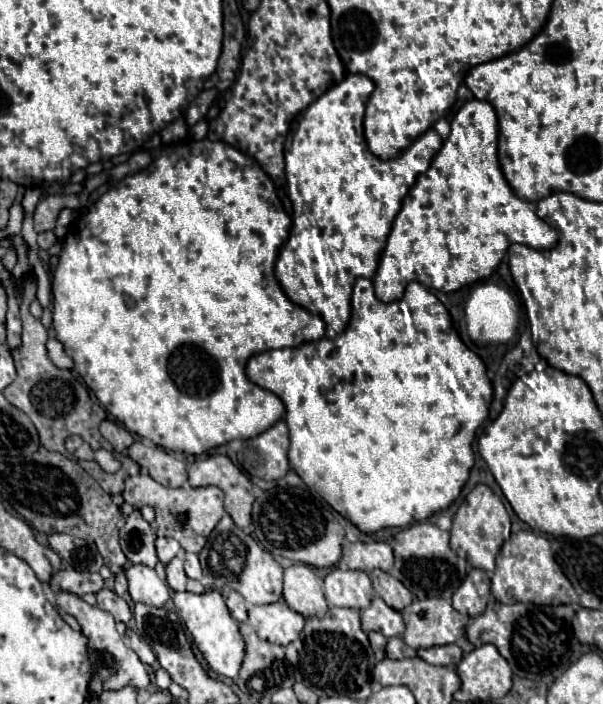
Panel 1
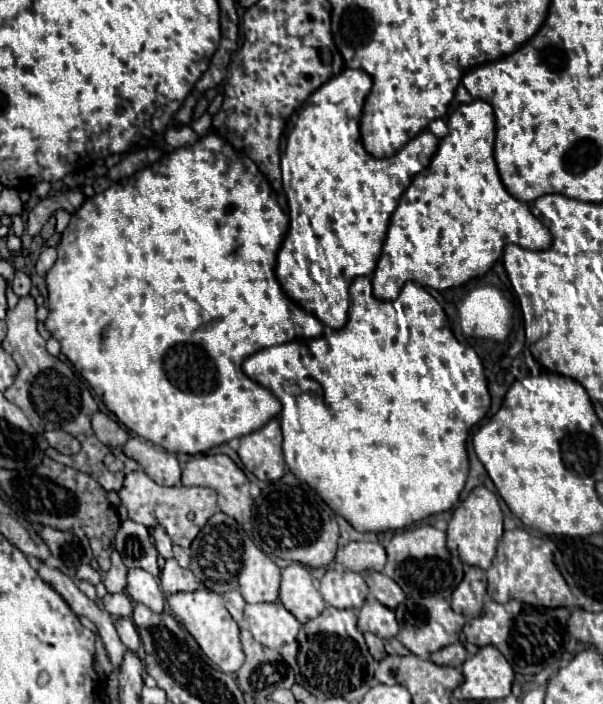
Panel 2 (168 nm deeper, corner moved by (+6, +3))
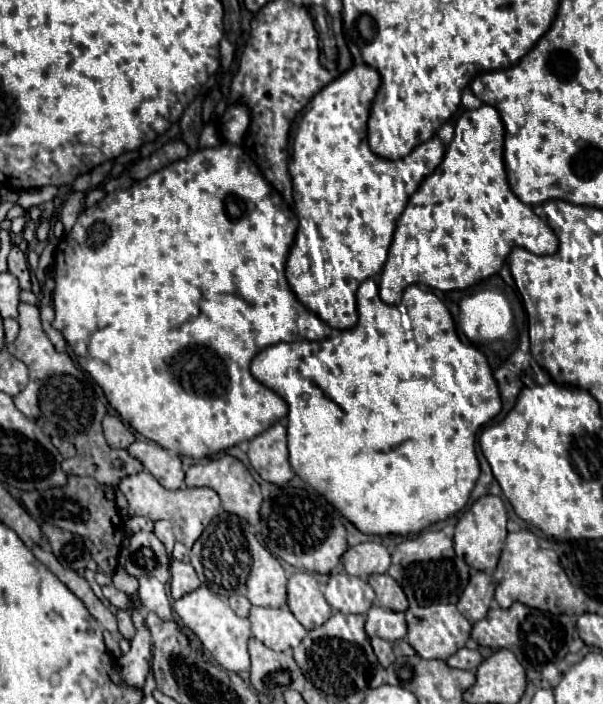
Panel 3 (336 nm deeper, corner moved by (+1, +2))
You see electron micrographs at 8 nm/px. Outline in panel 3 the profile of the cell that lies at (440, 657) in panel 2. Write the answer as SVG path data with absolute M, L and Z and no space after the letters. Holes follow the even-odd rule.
M462 647L458 649L450 659L446 659L446 663L450 667L456 667L456 669L466 669L466 671L476 671L478 665L482 663L482 655L474 649L468 649L468 647Z

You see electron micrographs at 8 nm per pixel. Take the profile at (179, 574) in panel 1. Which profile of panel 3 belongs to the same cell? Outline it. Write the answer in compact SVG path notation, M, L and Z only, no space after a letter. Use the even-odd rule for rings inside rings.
M172 561L172 565L170 565L170 595L174 599L180 599L182 595L198 589L200 585L202 583L192 565L186 565L182 561Z

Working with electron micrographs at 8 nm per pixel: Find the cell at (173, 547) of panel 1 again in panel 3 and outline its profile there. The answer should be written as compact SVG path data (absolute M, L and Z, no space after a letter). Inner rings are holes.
M156 521L154 525L154 535L164 543L168 555L170 555L170 561L172 561L172 547L174 547L174 535L172 535L172 525L170 521Z

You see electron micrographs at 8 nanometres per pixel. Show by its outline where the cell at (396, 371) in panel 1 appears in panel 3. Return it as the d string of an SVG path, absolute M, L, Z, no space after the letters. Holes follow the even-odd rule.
M366 279L356 291L356 305L360 313L360 321L356 327L340 331L336 337L322 341L294 341L266 347L254 357L250 365L252 375L262 385L276 391L288 405L287 447L294 473L302 481L310 483L318 493L322 493L328 503L332 503L356 529L366 535L414 535L428 525L458 513L468 503L481 472L475 453L478 429L490 423L502 409L498 385L492 377L486 357L478 349L468 347L458 339L452 315L446 305L432 291L422 291L420 285L410 285L403 294L400 305L388 305L378 297L376 283L372 279Z

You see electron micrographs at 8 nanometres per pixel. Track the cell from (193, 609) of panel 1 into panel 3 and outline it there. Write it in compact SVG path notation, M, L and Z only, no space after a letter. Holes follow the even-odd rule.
M202 585L196 591L186 593L178 601L174 601L172 609L178 613L182 623L196 633L202 645L212 653L214 661L218 661L226 671L240 673L250 669L250 655L246 647L250 637L250 621L238 617L222 597L218 597L206 585Z

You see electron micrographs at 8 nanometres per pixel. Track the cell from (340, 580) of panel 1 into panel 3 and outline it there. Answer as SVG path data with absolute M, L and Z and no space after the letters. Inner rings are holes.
M340 571L330 575L324 589L324 597L330 603L330 607L340 613L364 615L372 607L376 595L368 585L368 581L360 577L352 577L346 571Z

